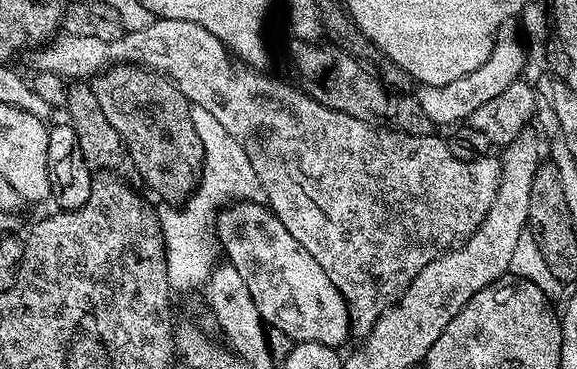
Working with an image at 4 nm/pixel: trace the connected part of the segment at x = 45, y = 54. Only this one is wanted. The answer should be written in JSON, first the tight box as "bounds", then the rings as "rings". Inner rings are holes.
{"bounds":[33,17,502,339],"rings":[[[160,17],[154,19],[150,25],[140,30],[123,31],[122,34],[111,41],[88,39],[84,35],[76,35],[75,37],[58,35],[49,43],[43,44],[35,53],[38,54],[34,57],[35,66],[33,68],[37,72],[55,73],[63,79],[93,79],[103,69],[108,69],[112,65],[141,65],[167,77],[186,96],[191,106],[197,107],[199,110],[211,112],[213,118],[228,131],[228,134],[237,139],[254,137],[261,129],[270,129],[270,137],[264,138],[259,143],[258,150],[255,151],[254,149],[250,153],[251,163],[254,165],[256,175],[259,176],[260,183],[266,192],[268,207],[278,216],[278,221],[284,223],[288,235],[292,235],[292,239],[296,239],[296,243],[300,243],[300,247],[304,247],[304,251],[308,251],[308,255],[312,255],[312,259],[316,259],[316,263],[320,263],[324,275],[328,275],[328,279],[332,279],[334,286],[342,292],[342,298],[346,300],[346,305],[350,309],[350,327],[353,336],[355,338],[358,336],[358,339],[365,339],[370,334],[372,327],[378,322],[379,315],[386,312],[391,302],[401,294],[402,290],[412,283],[412,279],[416,279],[416,275],[420,275],[420,271],[424,271],[424,267],[428,267],[428,263],[432,263],[438,257],[441,257],[443,253],[447,252],[457,242],[454,241],[457,237],[459,239],[465,238],[478,228],[478,224],[484,220],[496,199],[498,180],[502,174],[502,167],[493,156],[481,157],[479,161],[461,161],[456,159],[456,155],[452,155],[452,151],[448,151],[446,141],[443,138],[429,137],[429,135],[417,137],[407,133],[383,131],[381,128],[373,125],[365,125],[360,119],[349,117],[347,113],[336,113],[334,110],[326,108],[326,106],[316,99],[312,99],[309,95],[303,93],[301,88],[295,87],[293,84],[291,84],[292,86],[285,85],[282,81],[273,81],[270,77],[261,77],[258,71],[250,67],[230,69],[231,58],[228,56],[226,46],[221,41],[217,41],[208,30],[191,21]]]}

